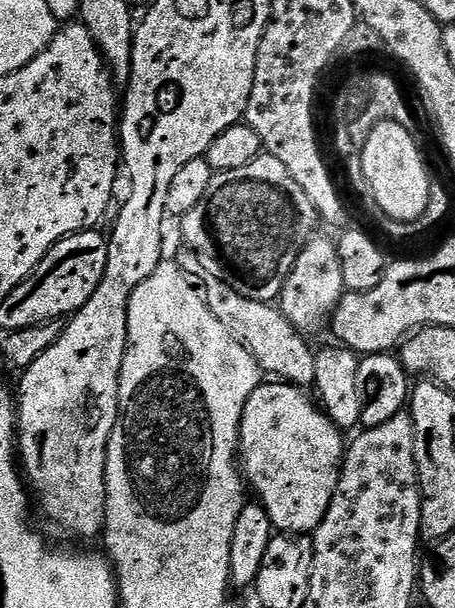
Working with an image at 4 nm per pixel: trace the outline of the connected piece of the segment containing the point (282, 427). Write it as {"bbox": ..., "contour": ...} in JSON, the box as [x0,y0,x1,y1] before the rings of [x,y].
{"bbox":[238,382,344,534],"contour":[[[263,382],[250,392],[244,406],[238,451],[240,468],[247,485],[254,487],[257,499],[268,510],[275,529],[282,534],[310,534],[320,526],[332,494],[338,485],[338,476],[342,473],[344,459],[343,433],[326,416],[325,411],[313,399],[305,396],[297,384],[285,382]]]}

